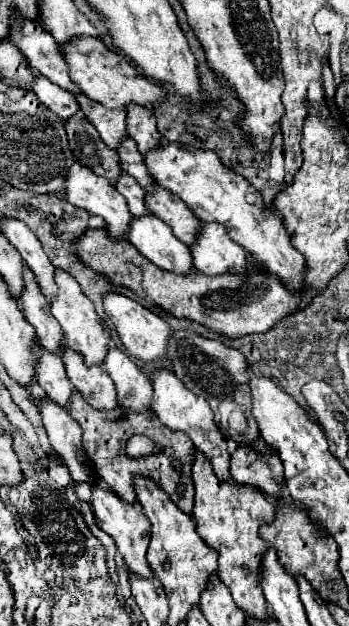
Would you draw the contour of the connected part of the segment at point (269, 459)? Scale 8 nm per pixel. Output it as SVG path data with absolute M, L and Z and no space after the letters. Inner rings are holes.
M238 447L230 461L230 473L240 485L256 485L274 499L284 497L284 473L274 453L260 455L248 447Z

